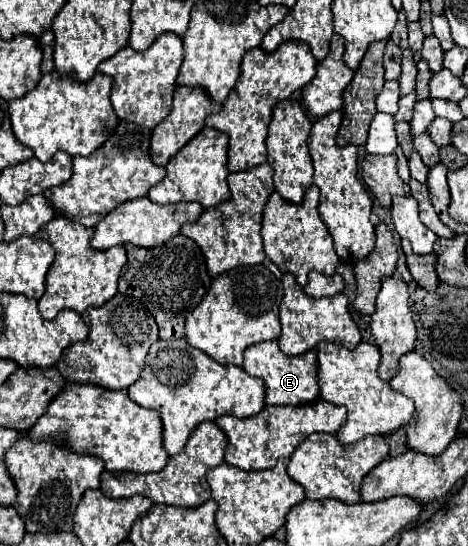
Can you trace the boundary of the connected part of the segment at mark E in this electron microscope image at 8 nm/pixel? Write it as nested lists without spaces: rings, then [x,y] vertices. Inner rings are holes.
[[[261,342],[253,344],[245,350],[243,368],[251,376],[259,376],[265,380],[265,404],[267,406],[301,406],[319,398],[317,384],[317,350],[309,350],[301,356],[287,356],[281,352],[279,342]]]

